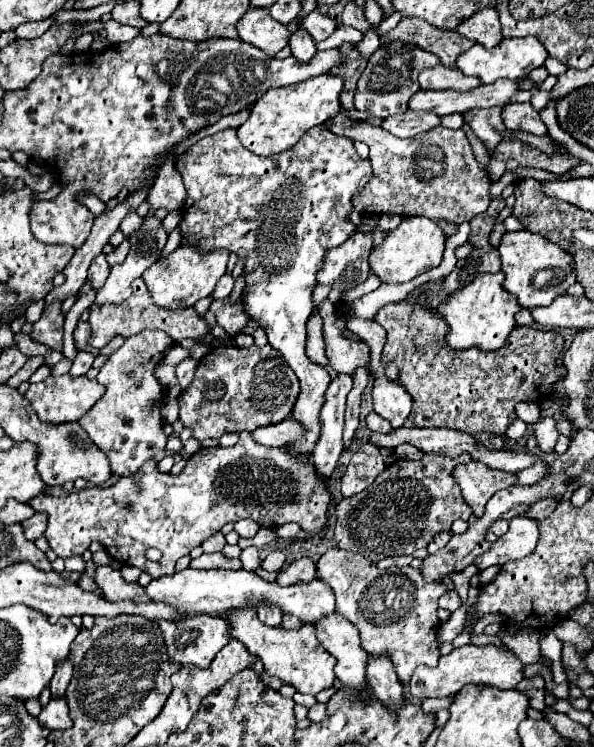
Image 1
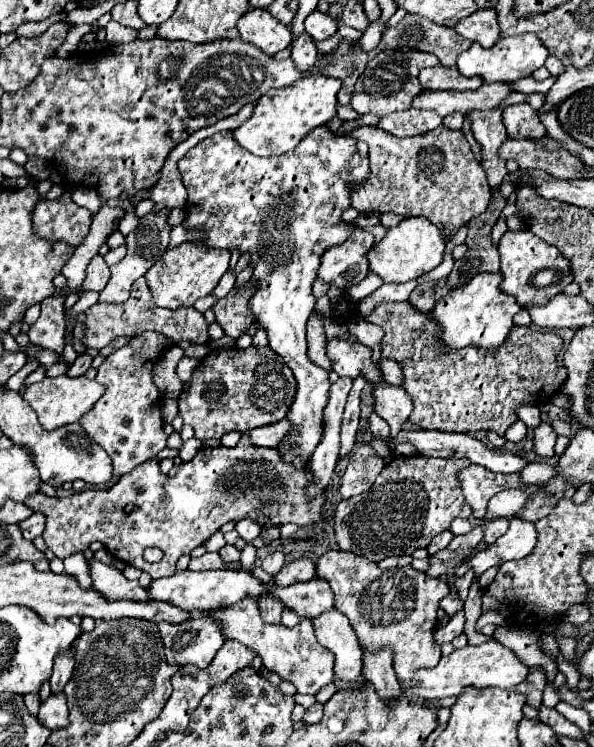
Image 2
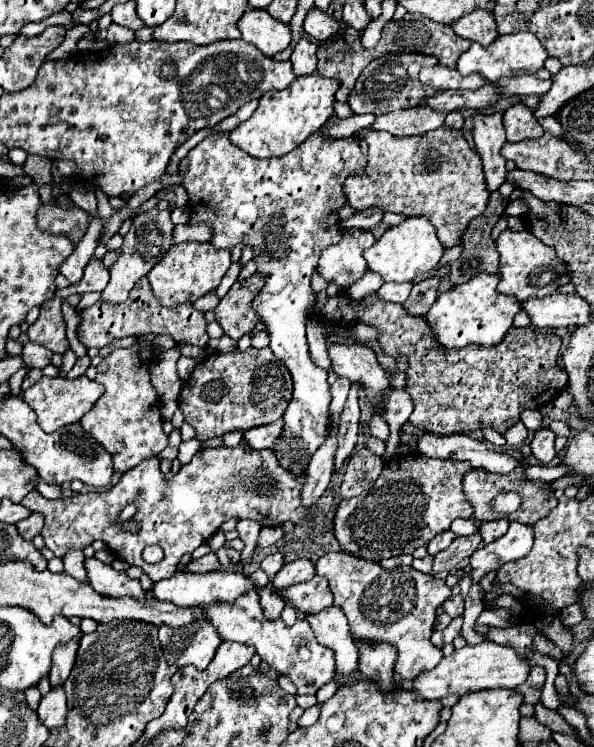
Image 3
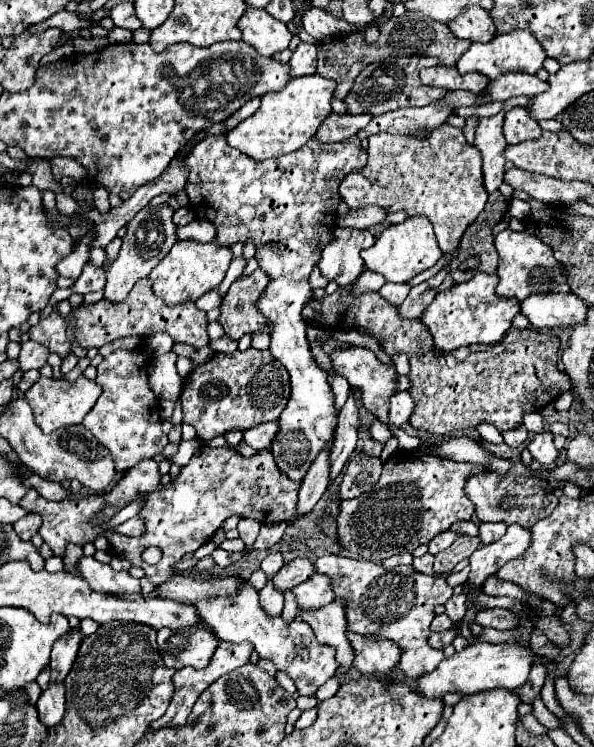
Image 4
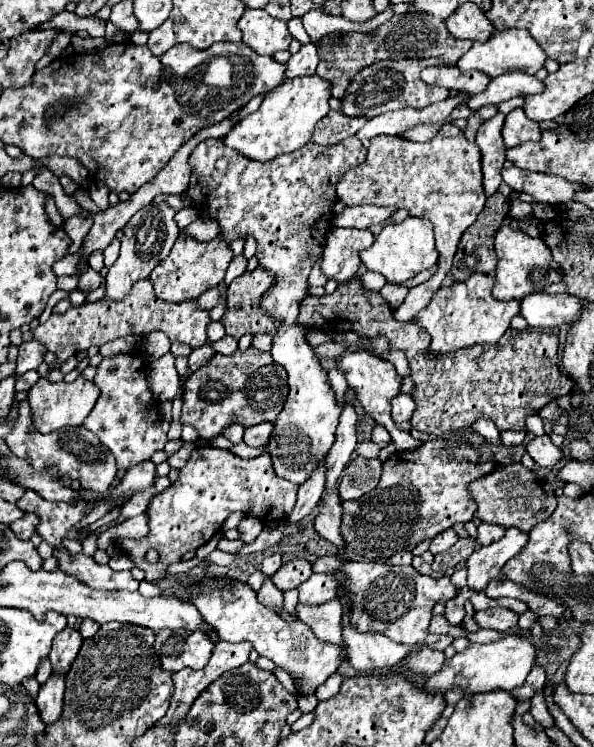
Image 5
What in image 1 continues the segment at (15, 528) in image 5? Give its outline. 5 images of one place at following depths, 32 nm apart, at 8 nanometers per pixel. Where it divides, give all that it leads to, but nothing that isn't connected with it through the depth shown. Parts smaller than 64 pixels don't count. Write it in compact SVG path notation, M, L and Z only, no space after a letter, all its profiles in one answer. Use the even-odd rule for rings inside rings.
M36 512L32 518L28 518L28 520L24 520L24 522L22 522L24 536L26 536L28 540L36 540L36 538L44 536L46 522L48 522L48 516L46 516L46 514L42 514L42 512Z

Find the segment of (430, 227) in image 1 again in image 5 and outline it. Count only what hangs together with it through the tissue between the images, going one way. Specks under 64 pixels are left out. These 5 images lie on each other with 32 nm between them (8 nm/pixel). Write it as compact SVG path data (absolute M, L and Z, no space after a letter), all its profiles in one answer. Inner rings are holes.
M412 216L400 224L388 224L374 236L374 244L360 252L360 260L368 270L382 274L392 284L410 280L418 272L432 268L438 260L438 252L434 246L434 228L430 220Z

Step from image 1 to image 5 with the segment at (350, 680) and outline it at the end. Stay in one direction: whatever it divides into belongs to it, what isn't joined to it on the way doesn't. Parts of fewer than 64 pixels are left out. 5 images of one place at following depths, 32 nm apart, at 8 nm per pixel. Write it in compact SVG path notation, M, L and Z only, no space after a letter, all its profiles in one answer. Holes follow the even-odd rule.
M334 598L328 604L296 604L296 616L312 628L318 640L342 644L342 608L340 600Z

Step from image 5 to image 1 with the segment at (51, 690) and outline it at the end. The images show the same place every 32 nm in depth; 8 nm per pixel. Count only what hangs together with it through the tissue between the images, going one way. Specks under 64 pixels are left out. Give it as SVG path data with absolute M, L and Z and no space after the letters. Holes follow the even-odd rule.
M52 698L46 706L42 706L42 712L38 714L38 722L48 730L66 730L72 726L68 716L66 698Z

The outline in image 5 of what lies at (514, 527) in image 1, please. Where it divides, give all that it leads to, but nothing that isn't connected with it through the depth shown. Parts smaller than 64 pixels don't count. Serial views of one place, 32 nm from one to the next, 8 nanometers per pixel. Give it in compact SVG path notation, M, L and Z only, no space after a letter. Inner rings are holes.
M508 528L504 538L472 552L470 558L466 560L468 588L474 592L484 592L492 580L504 582L506 580L506 576L502 576L504 564L510 558L514 558L526 546L526 542L528 534L524 534L518 528Z

